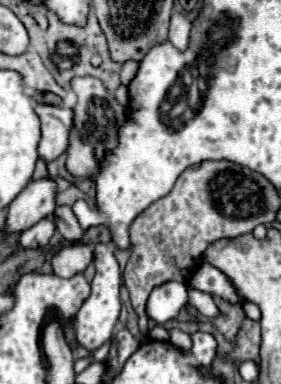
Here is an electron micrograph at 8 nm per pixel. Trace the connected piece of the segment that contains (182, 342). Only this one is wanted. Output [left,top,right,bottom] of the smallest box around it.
[170,328,192,350]

